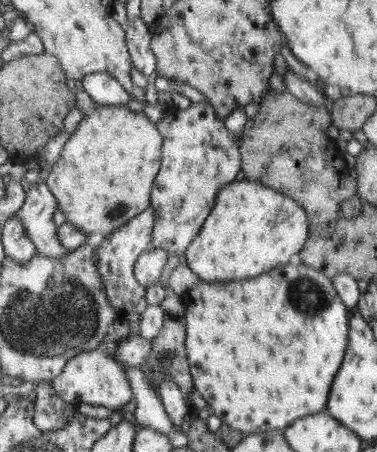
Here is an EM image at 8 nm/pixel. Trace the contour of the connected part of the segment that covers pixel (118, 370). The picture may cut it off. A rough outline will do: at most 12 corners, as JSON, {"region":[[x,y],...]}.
{"region":[[102,348],[51,381],[69,403],[122,411],[135,398],[126,370]]}

